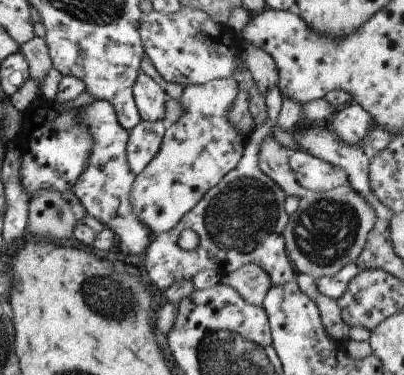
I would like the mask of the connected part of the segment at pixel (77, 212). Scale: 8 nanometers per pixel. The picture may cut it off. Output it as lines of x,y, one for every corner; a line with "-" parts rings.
72,190
63,193
42,191
30,200
27,229
35,240
68,240
74,235
76,225
87,216
88,213

